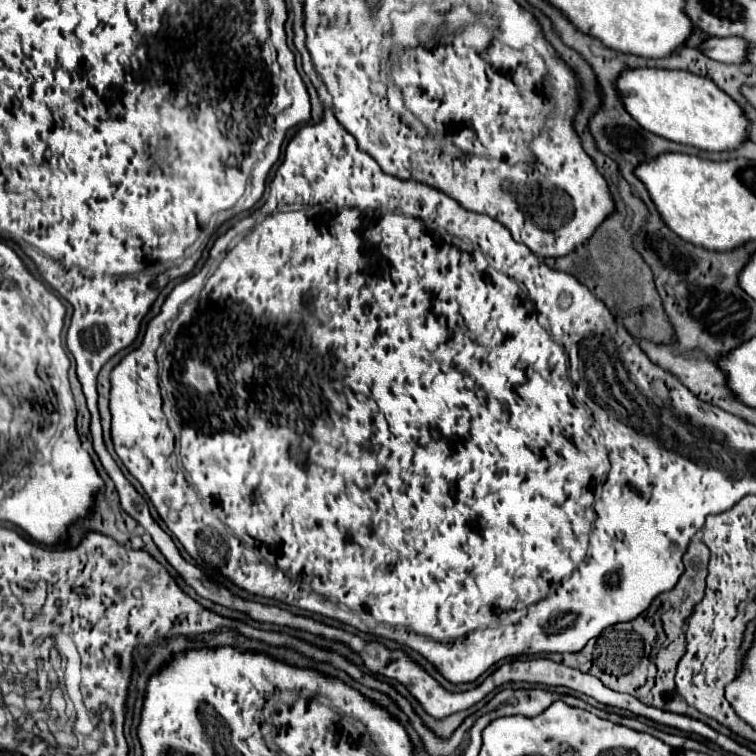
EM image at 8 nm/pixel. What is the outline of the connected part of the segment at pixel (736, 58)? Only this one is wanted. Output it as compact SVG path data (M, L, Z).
M710 37L698 49L706 53L706 57L722 63L742 63L746 59L748 43L740 37Z

